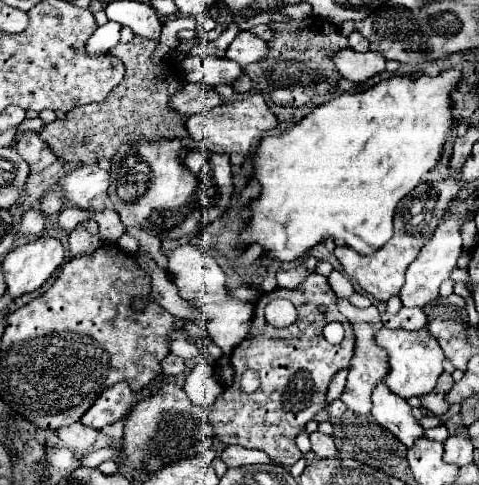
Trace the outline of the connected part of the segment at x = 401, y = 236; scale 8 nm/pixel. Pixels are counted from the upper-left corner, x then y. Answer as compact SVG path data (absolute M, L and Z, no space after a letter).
M451 175L441 181L417 185L409 195L405 195L405 199L399 201L395 211L395 233L379 251L375 251L373 255L357 255L357 251L351 251L345 245L335 247L335 257L341 261L345 273L353 277L361 285L361 289L371 293L377 301L387 301L389 297L397 295L405 283L407 265L419 255L419 249L425 245L429 235L433 235L437 223L441 223L447 209L453 205L459 189L461 187L457 177Z

